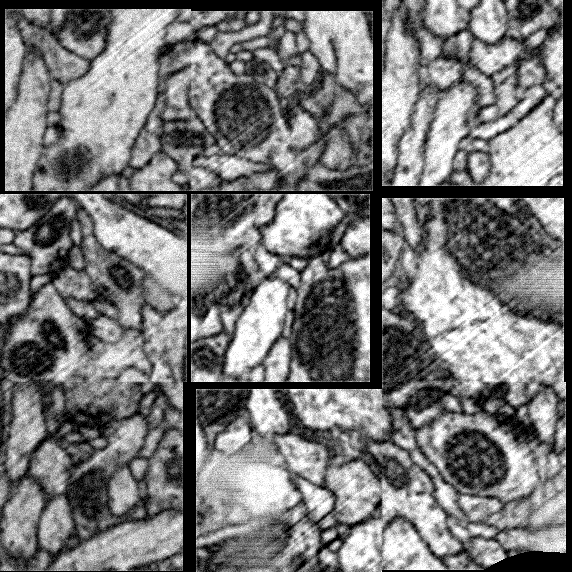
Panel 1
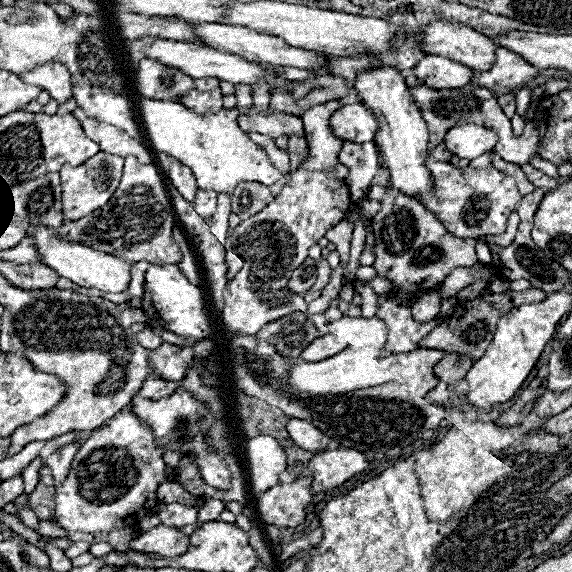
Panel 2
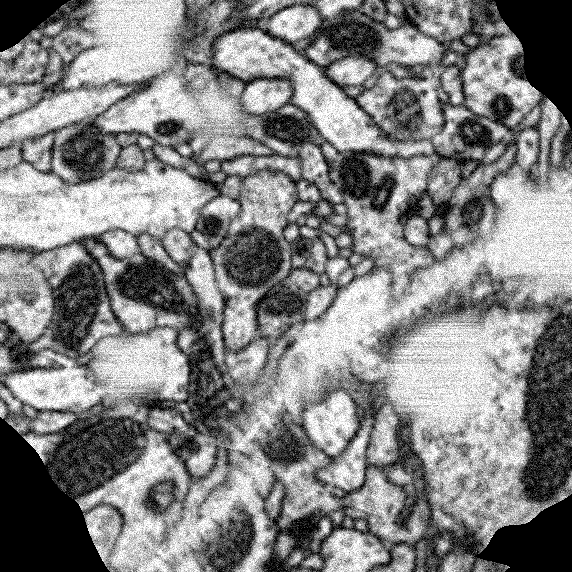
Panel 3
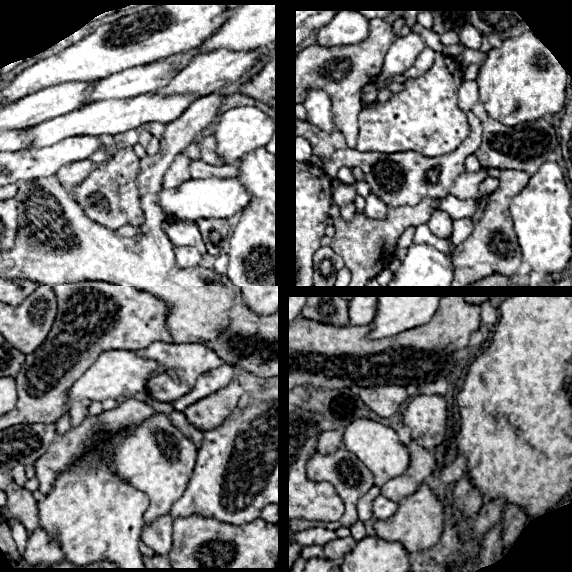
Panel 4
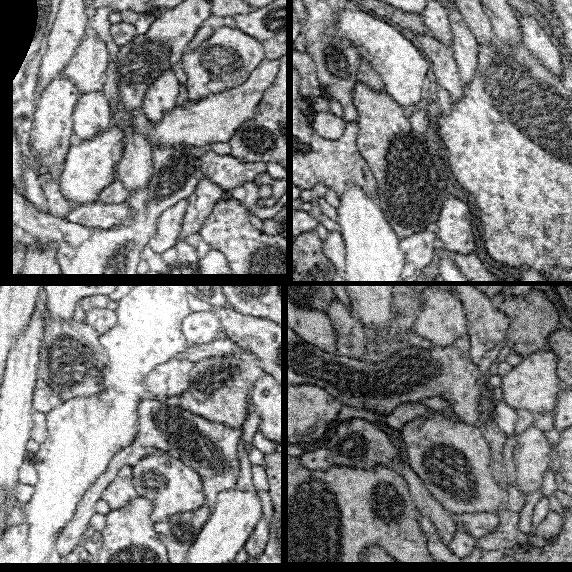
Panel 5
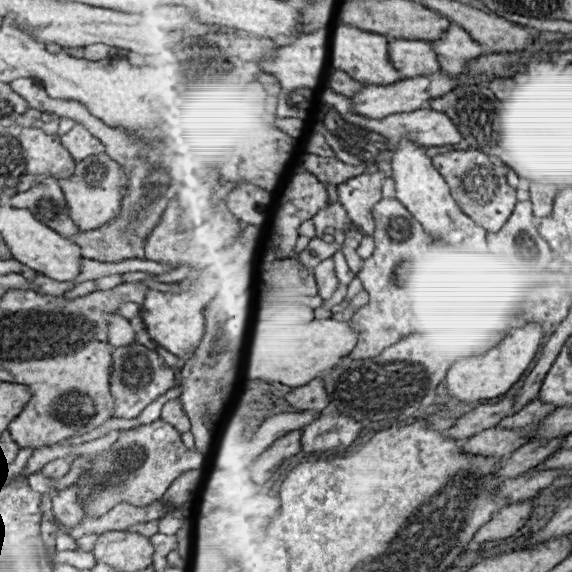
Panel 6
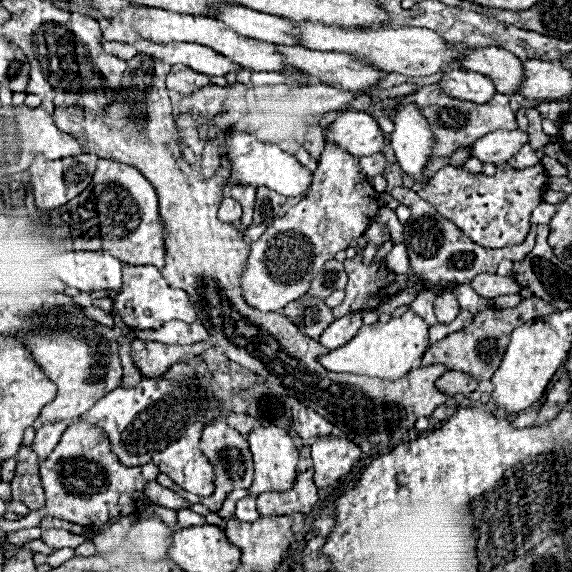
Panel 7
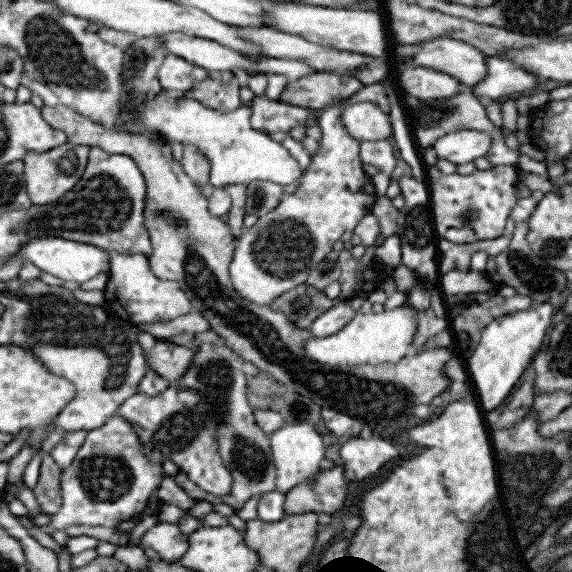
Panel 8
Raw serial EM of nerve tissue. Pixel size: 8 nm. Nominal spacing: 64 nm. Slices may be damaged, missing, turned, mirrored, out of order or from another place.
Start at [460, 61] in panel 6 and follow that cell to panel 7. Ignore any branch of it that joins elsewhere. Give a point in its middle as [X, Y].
[543, 79]

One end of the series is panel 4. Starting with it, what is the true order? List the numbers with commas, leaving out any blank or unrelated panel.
4, 7, 8, 2, 1, 3, 5, 6

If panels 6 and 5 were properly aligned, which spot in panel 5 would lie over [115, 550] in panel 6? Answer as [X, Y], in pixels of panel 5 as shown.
[530, 477]

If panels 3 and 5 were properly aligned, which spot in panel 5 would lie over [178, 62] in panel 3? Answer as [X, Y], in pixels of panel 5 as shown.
[63, 228]

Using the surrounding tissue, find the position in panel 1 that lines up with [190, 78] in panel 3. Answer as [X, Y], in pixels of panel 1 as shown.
[435, 73]

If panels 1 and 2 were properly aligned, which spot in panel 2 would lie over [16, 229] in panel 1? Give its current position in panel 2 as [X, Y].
[533, 225]

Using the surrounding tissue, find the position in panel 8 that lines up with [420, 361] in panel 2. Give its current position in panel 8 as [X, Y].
[437, 358]

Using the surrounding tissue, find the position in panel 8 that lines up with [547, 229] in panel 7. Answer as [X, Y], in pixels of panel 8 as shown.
[525, 225]

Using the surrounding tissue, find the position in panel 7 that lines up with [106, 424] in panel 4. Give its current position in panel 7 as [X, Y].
[64, 310]

